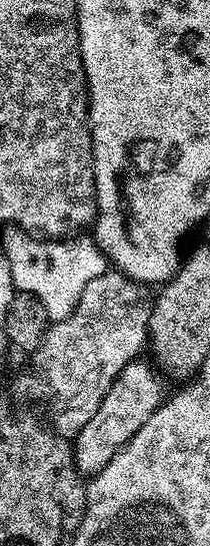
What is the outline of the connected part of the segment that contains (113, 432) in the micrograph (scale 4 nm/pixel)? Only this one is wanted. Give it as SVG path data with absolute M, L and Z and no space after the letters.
M141 361L128 362L121 369L120 374L114 378L109 391L97 403L97 409L93 411L87 424L83 424L77 437L72 439L73 463L77 465L78 475L92 476L103 472L103 468L111 464L113 457L131 441L135 432L139 432L139 428L143 428L143 424L147 424L147 420L161 405L163 401L162 379L158 377L154 367L148 361L147 363Z

